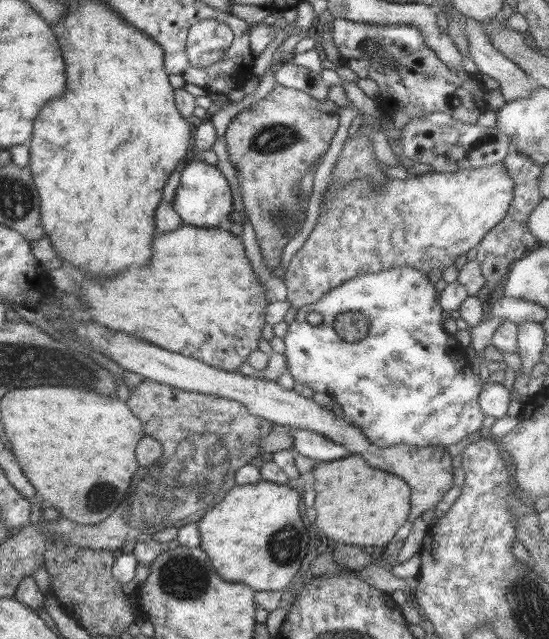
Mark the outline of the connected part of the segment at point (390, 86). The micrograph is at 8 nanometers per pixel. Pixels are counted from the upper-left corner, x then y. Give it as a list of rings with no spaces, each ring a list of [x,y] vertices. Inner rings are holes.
[[[334,18],[330,30],[332,41],[348,68],[361,79],[371,77],[380,91],[391,94],[391,99],[385,99],[387,103],[378,102],[380,112],[391,117],[394,128],[401,130],[411,119],[438,112],[460,123],[476,123],[480,115],[475,103],[475,99],[480,98],[477,81],[467,72],[457,72],[439,60],[423,43],[423,36],[415,26],[383,26]],[[385,105],[395,105],[395,111],[385,111]]]

